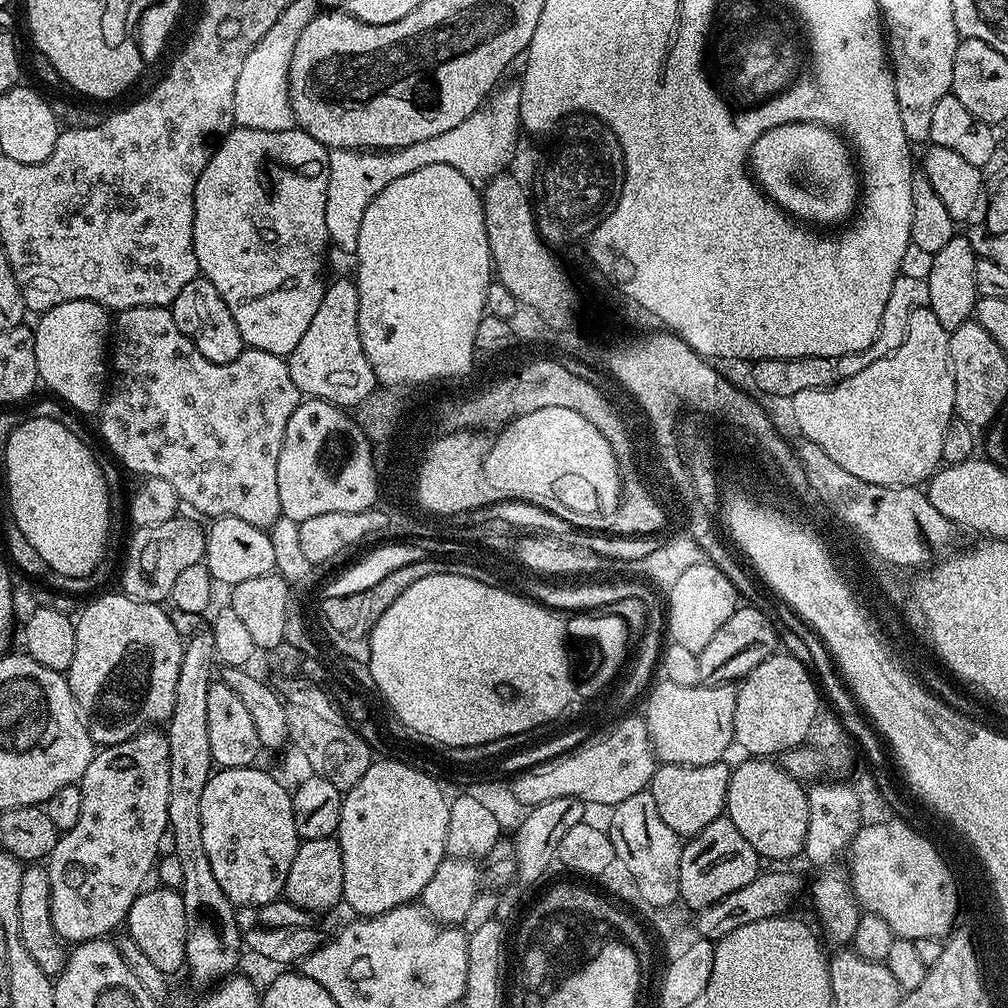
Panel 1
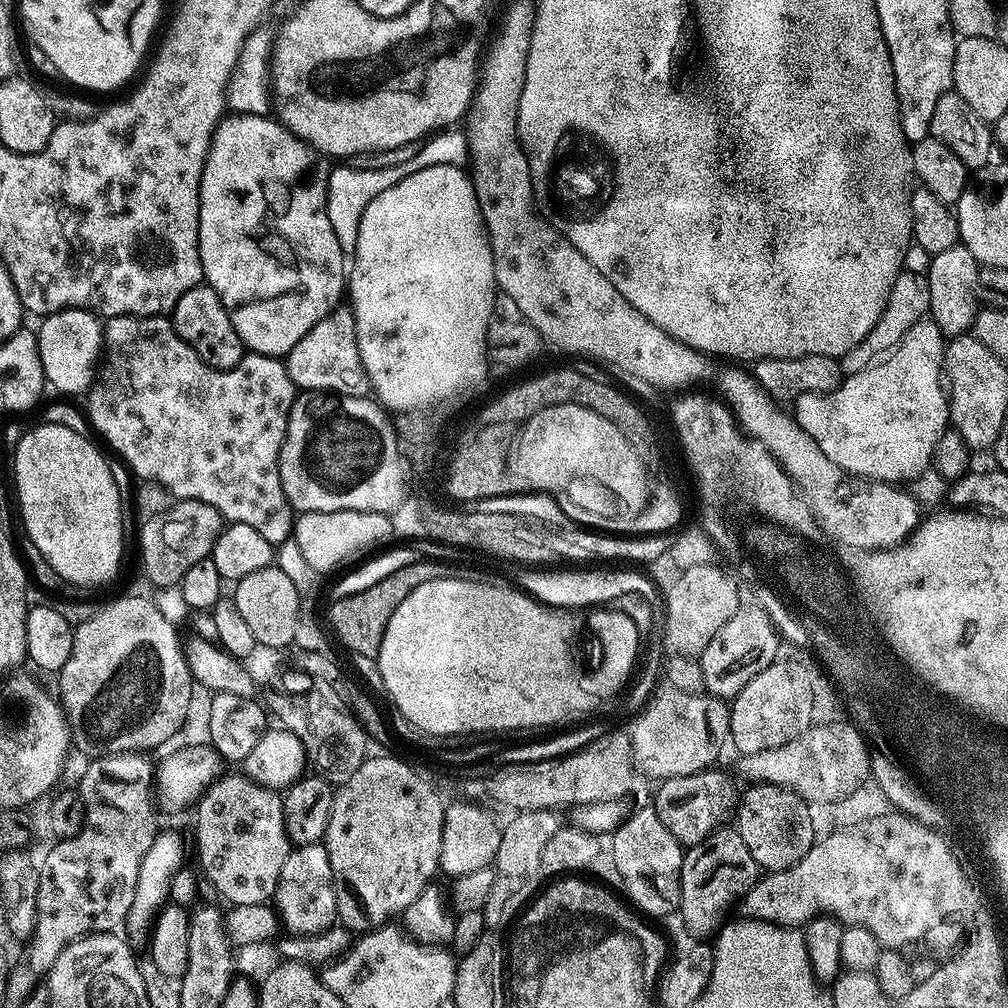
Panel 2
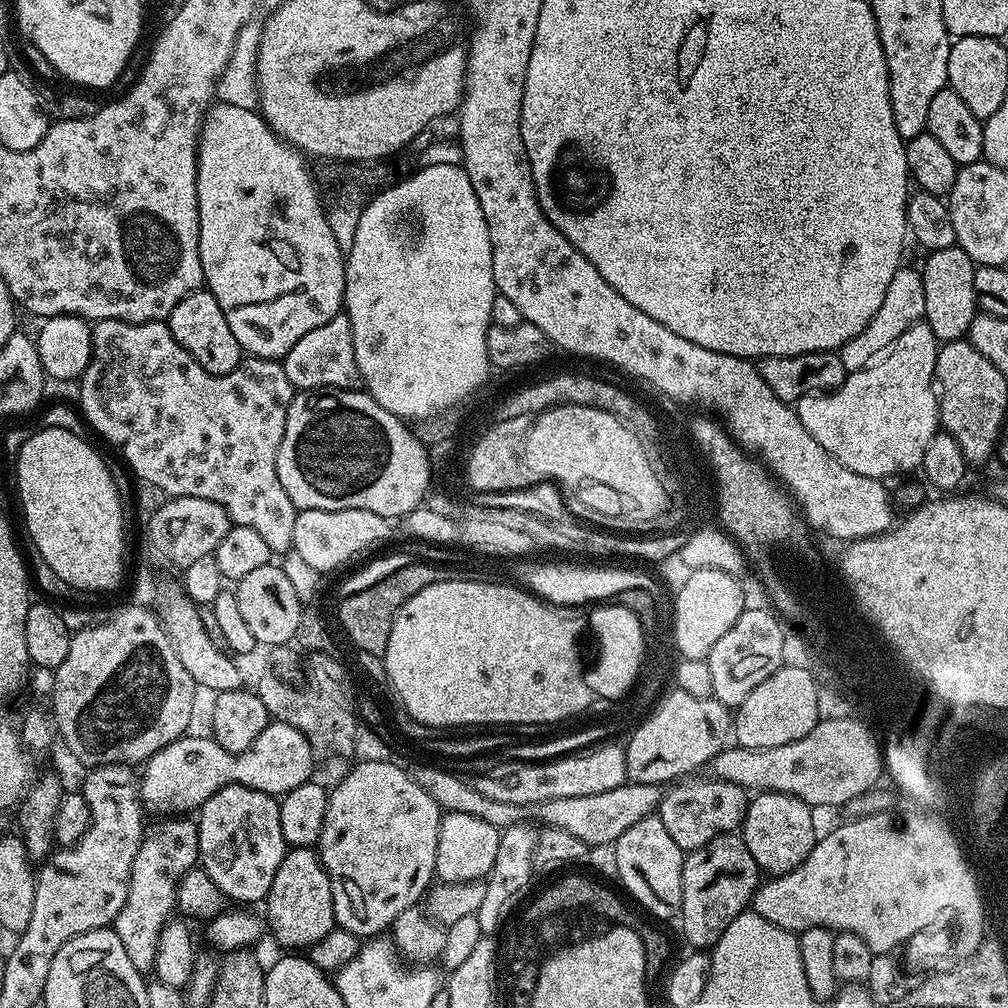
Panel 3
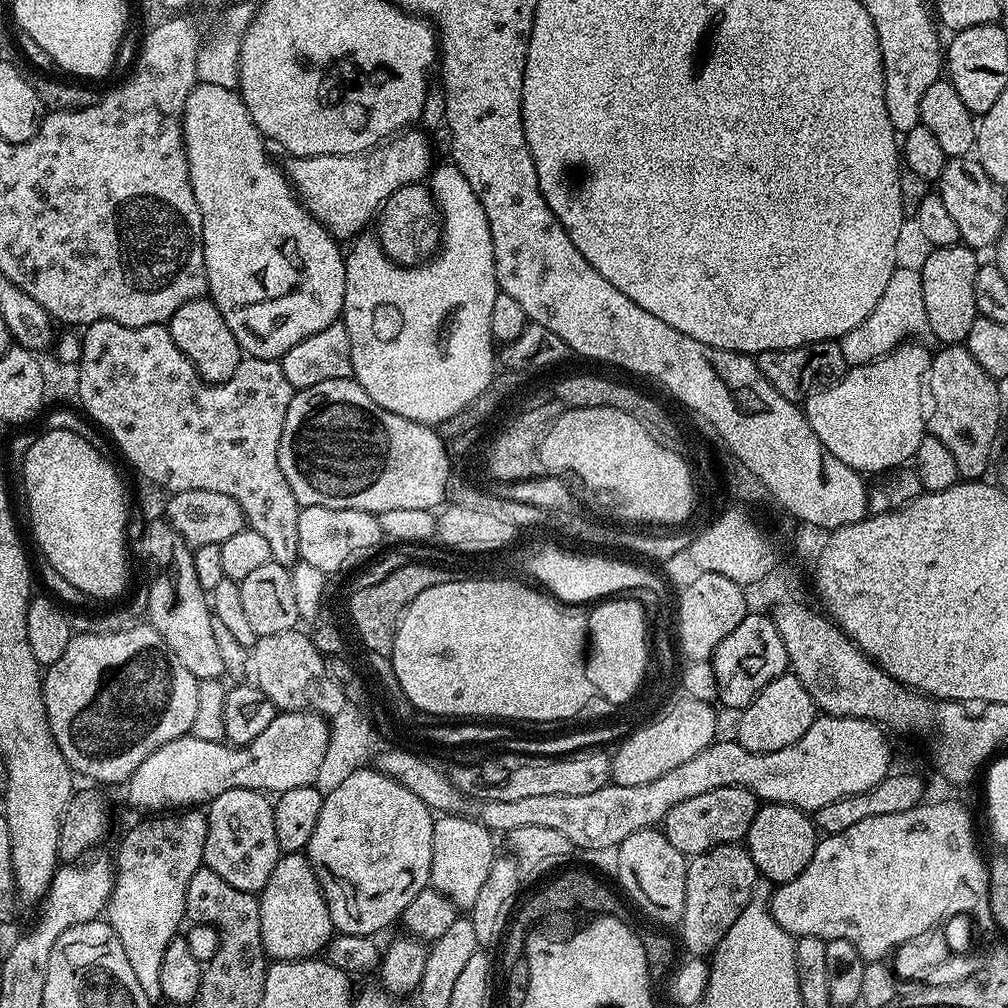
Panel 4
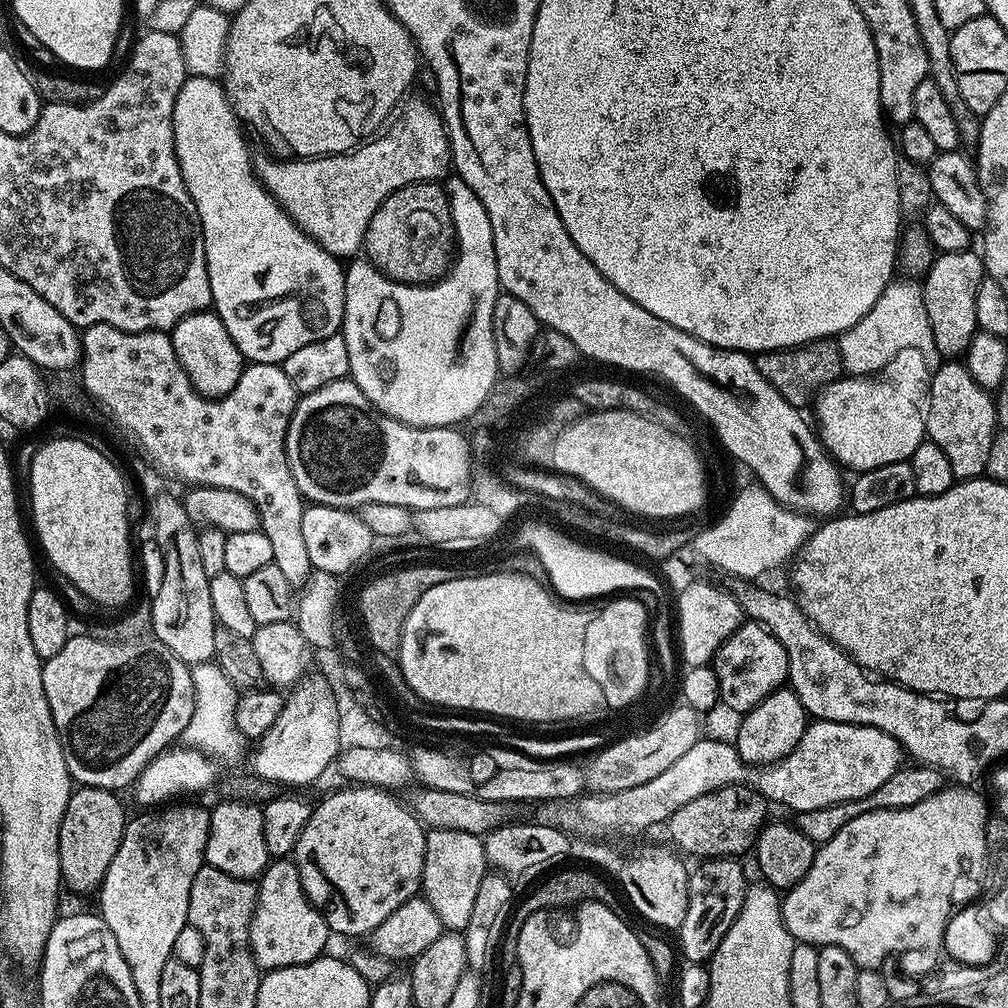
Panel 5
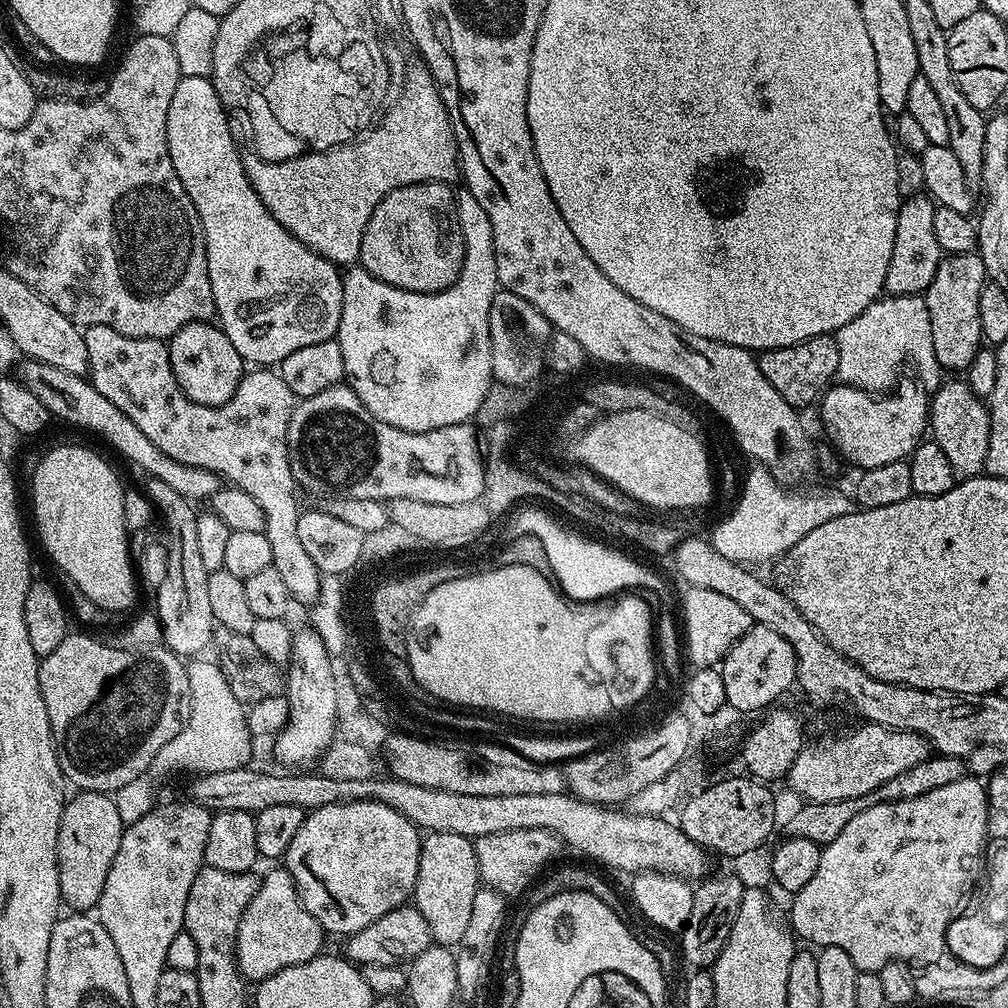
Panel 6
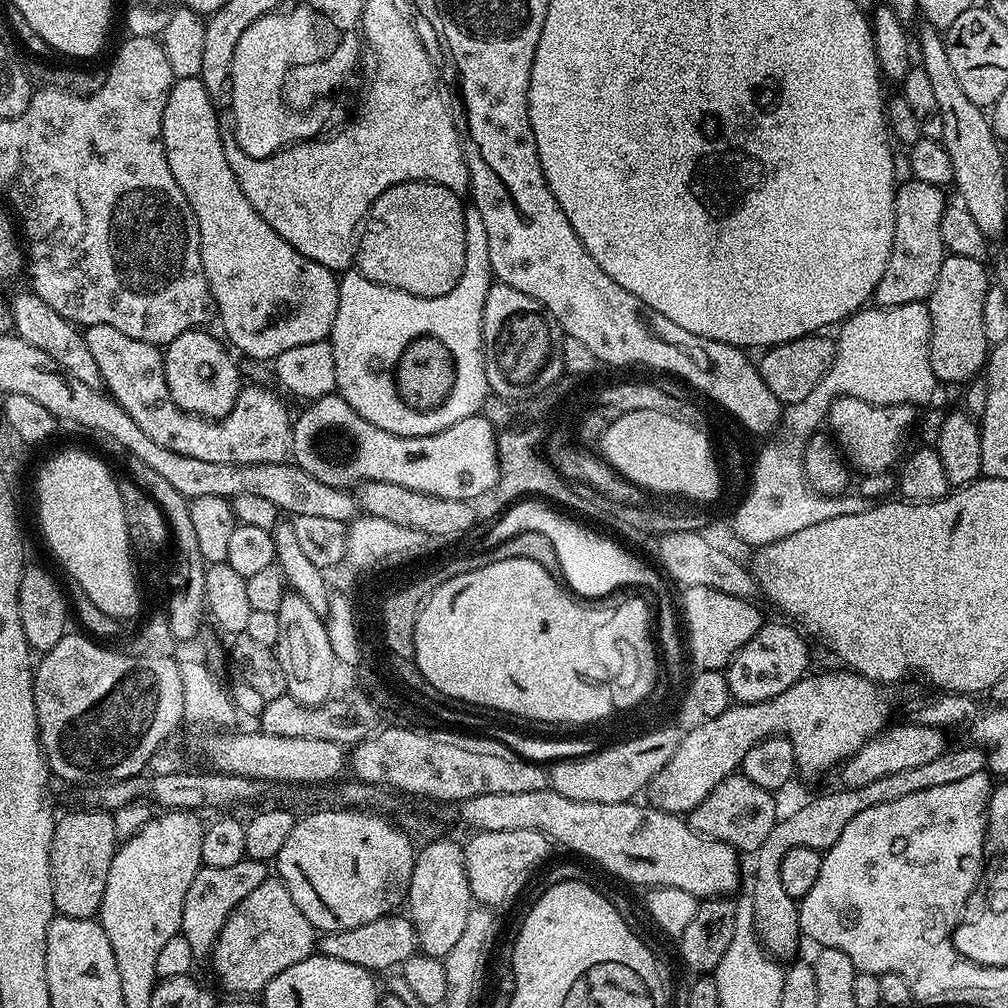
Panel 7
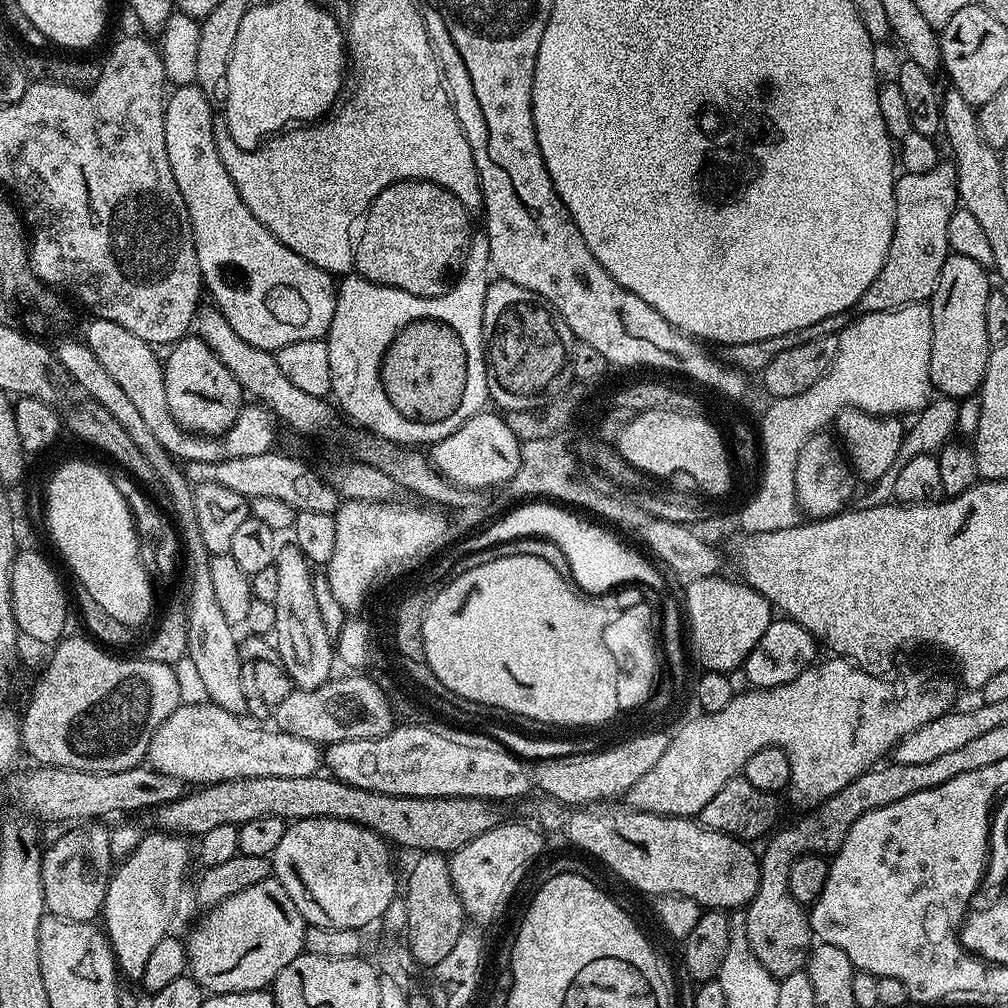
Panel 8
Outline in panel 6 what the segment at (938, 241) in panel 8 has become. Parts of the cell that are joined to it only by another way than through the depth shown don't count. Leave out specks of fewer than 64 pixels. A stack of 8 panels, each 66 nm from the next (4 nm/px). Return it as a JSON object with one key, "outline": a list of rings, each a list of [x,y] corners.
{"outline":[[[919,195],[912,196],[909,200],[907,197],[900,205],[896,219],[894,254],[890,258],[884,283],[884,292],[889,296],[919,296],[927,292],[942,259],[938,238],[934,238],[937,205],[927,195]]]}

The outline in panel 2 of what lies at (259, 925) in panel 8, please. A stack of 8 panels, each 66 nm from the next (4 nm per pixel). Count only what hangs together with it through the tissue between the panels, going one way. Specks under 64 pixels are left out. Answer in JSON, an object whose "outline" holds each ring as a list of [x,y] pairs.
{"outline":[[[323,843],[301,844],[289,852],[282,874],[278,874],[274,907],[289,933],[314,935],[337,923],[336,883],[330,868],[330,854]]]}

